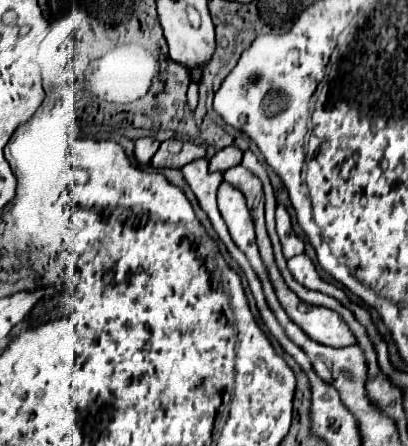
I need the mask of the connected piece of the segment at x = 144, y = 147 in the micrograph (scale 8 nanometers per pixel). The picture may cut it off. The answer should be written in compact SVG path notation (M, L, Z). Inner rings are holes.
M139 138L135 142L135 156L141 164L149 164L157 150L159 150L159 142L155 138Z

